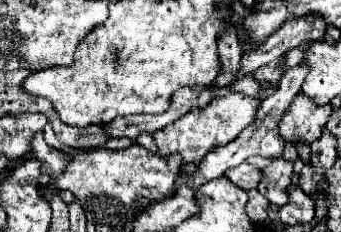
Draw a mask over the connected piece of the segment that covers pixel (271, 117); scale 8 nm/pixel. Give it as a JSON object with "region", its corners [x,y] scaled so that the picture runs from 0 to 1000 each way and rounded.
{"region":[[[862,284],[850,302],[833,310],[815,379],[780,422],[768,431],[762,466],[757,466],[757,500],[745,509],[745,526],[692,595],[680,603],[674,621],[663,629],[639,629],[628,647],[616,647],[604,664],[604,681],[581,707],[581,741],[575,759],[528,759],[522,767],[522,810],[534,793],[569,793],[569,810],[604,793],[610,776],[628,776],[628,767],[645,767],[669,724],[680,716],[698,716],[704,698],[716,698],[721,681],[733,672],[792,672],[792,681],[827,681],[827,647],[833,647],[833,603],[815,586],[815,534],[827,517],[827,500],[839,491],[850,440],[862,431],[862,414],[880,397],[880,371],[886,371],[886,345],[897,336],[897,293],[886,284]]]}

